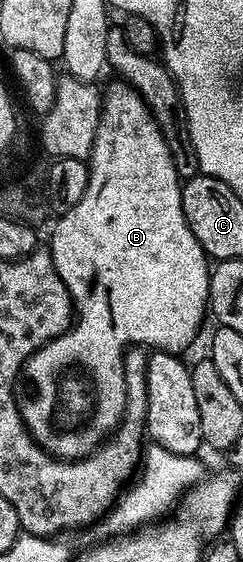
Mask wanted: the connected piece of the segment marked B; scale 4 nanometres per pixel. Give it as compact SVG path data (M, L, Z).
M112 80L108 87L103 87L102 101L100 104L100 123L98 132L94 136L92 153L86 159L88 163L88 183L86 193L82 200L74 204L74 208L67 210L65 214L59 215L56 227L52 230L52 243L50 249L54 268L58 276L62 276L62 284L72 297L74 307L74 321L70 329L57 338L51 338L43 348L34 352L25 360L22 371L22 381L18 386L18 405L20 415L24 421L24 427L30 432L30 436L46 453L61 460L75 460L85 458L92 454L104 442L104 439L120 425L124 418L126 408L126 380L124 379L124 356L130 348L151 348L156 352L179 355L196 338L200 325L204 322L204 314L209 313L208 309L208 276L210 273L210 259L204 253L202 244L198 244L198 236L190 232L190 224L186 224L186 216L182 212L182 192L180 191L182 179L174 168L174 160L170 156L170 148L150 112L150 108L138 96L133 86L126 82Z

